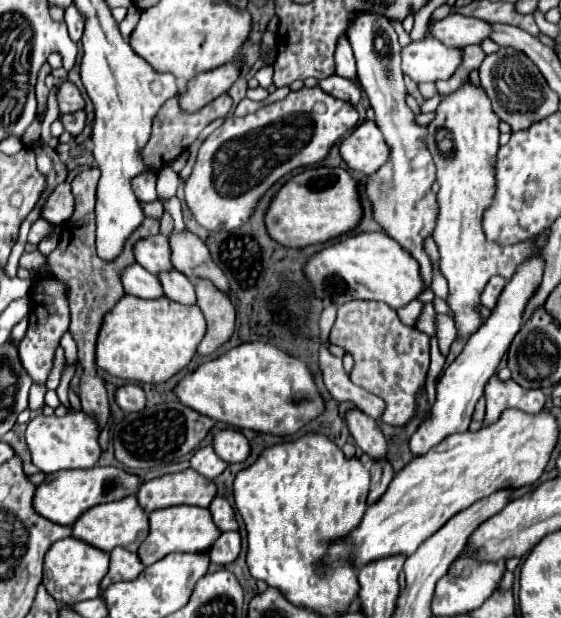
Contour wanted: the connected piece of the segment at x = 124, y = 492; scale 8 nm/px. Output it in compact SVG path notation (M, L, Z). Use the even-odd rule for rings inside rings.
M89 467L89 469L67 469L61 473L51 473L47 479L37 487L33 507L37 513L47 517L59 525L73 525L85 511L95 505L121 501L129 495L135 495L141 487L141 477L127 473L119 467Z

